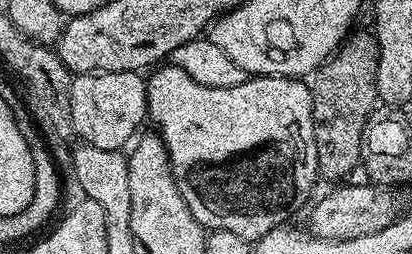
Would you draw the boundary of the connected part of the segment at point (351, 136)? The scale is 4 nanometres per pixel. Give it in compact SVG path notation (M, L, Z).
M352 31L338 50L310 77L313 102L313 138L317 142L317 166L325 181L343 182L363 159L363 135L371 113L376 111L379 43L374 31Z

